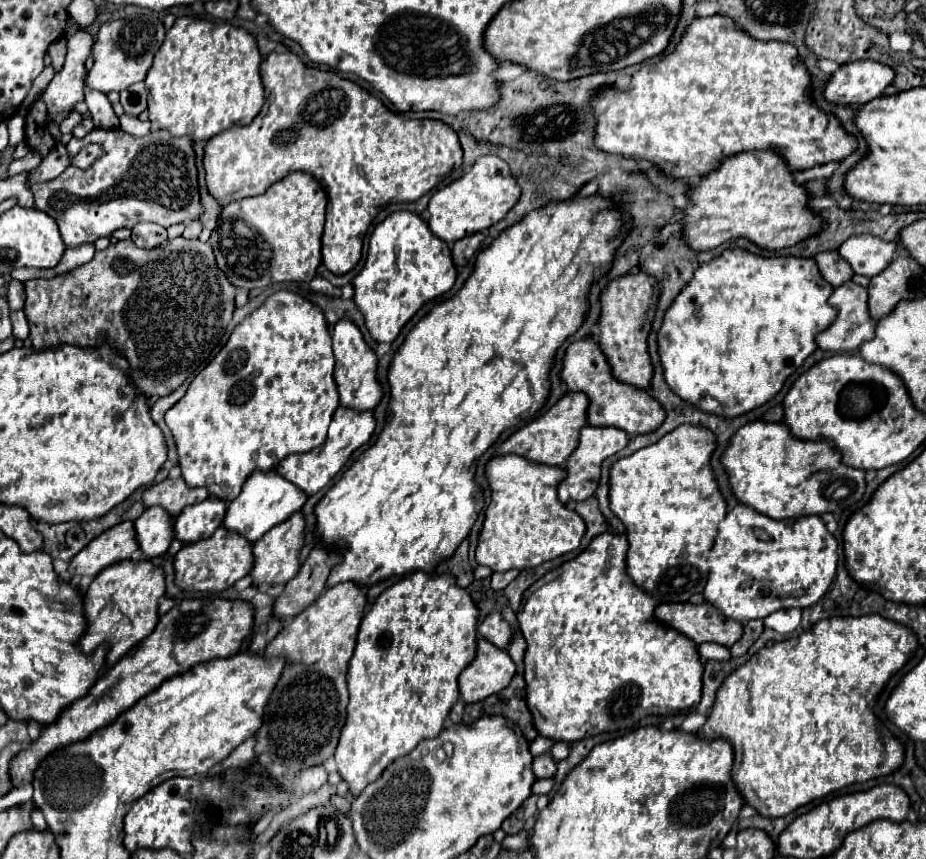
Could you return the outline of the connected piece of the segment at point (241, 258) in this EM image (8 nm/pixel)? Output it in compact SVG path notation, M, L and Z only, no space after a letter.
M305 172L287 174L261 196L227 204L209 238L219 270L233 286L247 290L271 282L311 282L321 264L325 206L325 190Z

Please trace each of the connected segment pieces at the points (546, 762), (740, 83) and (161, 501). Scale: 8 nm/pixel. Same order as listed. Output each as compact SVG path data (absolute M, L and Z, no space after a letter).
M541 754L533 760L533 772L537 778L551 778L555 774L555 762L549 754Z
M727 16L695 18L673 52L655 64L645 64L631 76L627 90L613 86L599 90L591 100L597 120L593 142L599 150L625 158L649 160L665 176L699 178L715 168L717 160L753 150L777 150L791 172L807 170L849 156L857 142L841 128L839 120L819 110L809 96L809 74L789 42L759 42L735 28Z
M167 478L143 492L143 506L145 508L161 506L163 510L169 512L171 518L175 518L185 506L203 502L207 496L209 492L205 488L189 488L183 482L183 478L177 478L177 480Z

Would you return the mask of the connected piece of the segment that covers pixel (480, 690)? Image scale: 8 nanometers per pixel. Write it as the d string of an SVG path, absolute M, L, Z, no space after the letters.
M477 640L475 660L461 672L459 690L465 702L483 700L503 690L515 674L515 664L503 648L495 648L489 640Z

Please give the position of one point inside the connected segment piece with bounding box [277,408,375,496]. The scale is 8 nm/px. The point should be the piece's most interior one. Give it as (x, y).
(311, 471)

